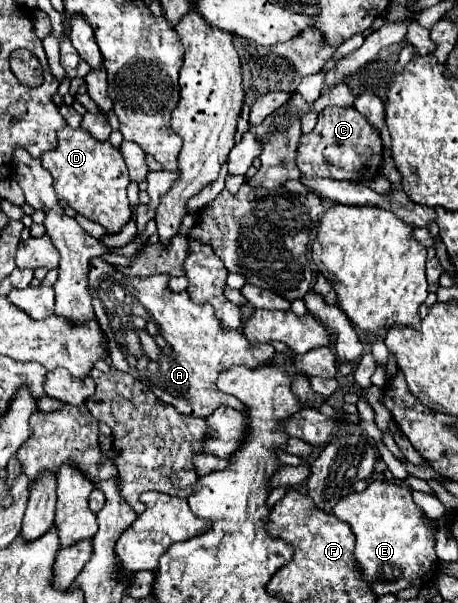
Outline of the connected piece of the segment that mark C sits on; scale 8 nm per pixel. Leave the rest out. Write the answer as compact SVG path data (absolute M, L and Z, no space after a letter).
M326 107L318 115L314 131L300 137L296 165L308 177L368 181L380 171L382 139L354 107Z

